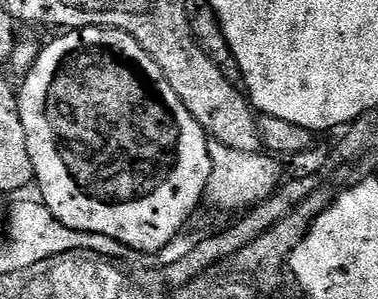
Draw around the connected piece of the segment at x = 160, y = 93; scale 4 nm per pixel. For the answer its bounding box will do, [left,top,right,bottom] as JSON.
[17,27,213,253]

